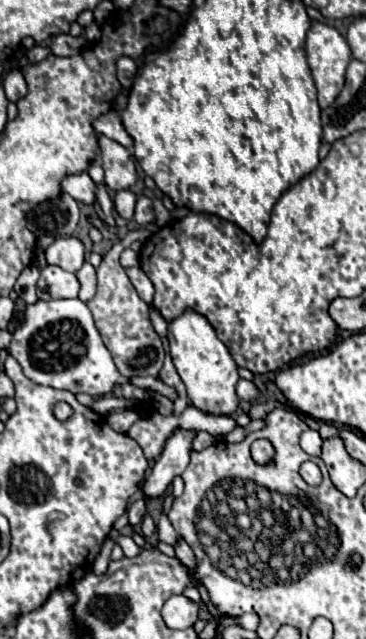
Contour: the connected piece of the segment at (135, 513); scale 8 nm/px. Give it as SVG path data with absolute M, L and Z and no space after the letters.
M138 496L138 498L132 498L130 500L130 506L128 506L128 516L130 516L130 524L138 524L144 516L144 498Z

